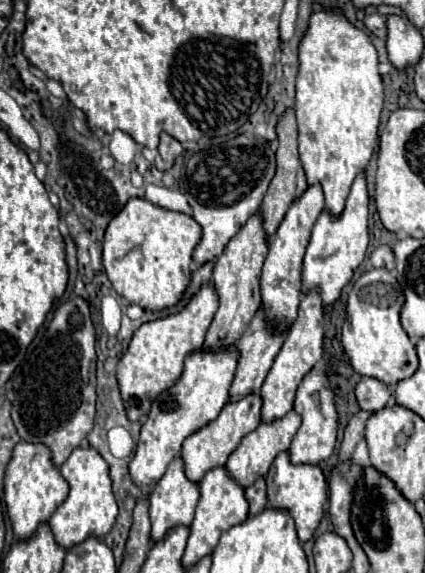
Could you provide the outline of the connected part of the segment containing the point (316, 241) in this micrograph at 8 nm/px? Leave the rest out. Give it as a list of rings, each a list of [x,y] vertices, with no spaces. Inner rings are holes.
[[[358,174],[350,194],[346,198],[346,206],[342,214],[330,214],[322,210],[318,216],[312,236],[304,254],[304,288],[306,294],[310,288],[320,288],[320,296],[324,306],[328,308],[342,292],[342,288],[352,280],[352,272],[362,264],[368,248],[368,188],[366,188],[366,174]]]

